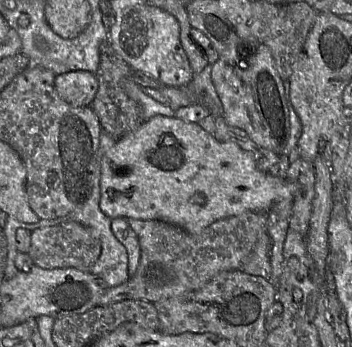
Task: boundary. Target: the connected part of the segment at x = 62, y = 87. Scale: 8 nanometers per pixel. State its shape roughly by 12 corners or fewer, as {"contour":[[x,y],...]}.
{"contour":[[95,73],[56,75],[54,87],[72,106],[90,106],[98,89]]}

